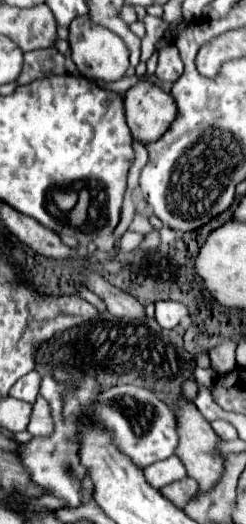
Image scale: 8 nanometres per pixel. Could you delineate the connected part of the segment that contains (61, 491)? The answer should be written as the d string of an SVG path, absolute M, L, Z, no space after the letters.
M42 377L40 381L40 395L50 403L52 407L52 417L56 423L54 435L52 437L34 437L30 443L24 443L20 449L22 463L26 471L32 475L34 483L42 485L48 489L52 495L62 497L70 503L70 507L76 507L88 499L92 499L92 481L86 473L86 469L80 465L78 459L78 429L72 423L66 423L62 417L62 385L56 383L52 377Z

